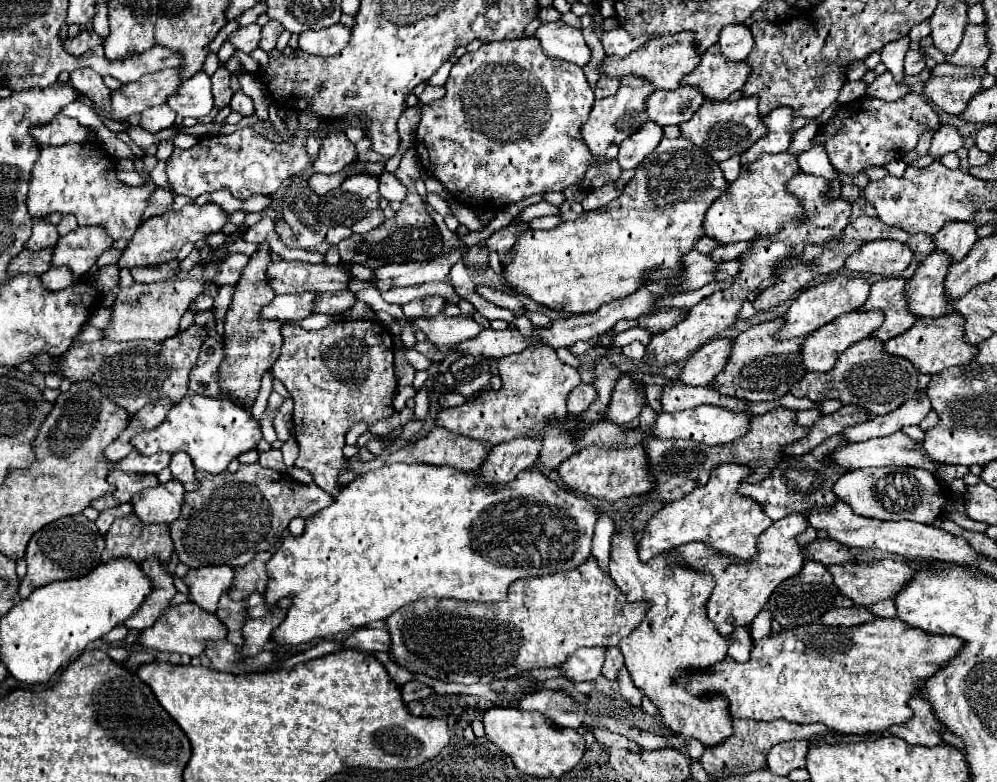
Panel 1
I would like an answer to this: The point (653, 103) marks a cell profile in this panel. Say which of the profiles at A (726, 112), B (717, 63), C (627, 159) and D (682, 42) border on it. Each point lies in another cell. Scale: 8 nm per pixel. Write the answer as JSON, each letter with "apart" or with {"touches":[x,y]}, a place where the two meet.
{"A":{"touches":[692,115]},"B":{"touches":[694,88]},"C":{"touches":[655,123]},"D":{"touches":[668,90]}}

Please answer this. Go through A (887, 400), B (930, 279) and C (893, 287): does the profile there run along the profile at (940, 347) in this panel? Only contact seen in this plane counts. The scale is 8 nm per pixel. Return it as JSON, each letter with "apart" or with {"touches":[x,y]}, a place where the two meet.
{"A":{"touches":[901,357]},"B":{"touches":[933,317]},"C":{"touches":[901,332]}}

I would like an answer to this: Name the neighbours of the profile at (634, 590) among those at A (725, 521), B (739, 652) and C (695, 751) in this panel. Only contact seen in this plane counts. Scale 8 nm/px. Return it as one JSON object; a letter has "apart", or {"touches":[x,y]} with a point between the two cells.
{"A":{"touches":[638,555]},"B":{"touches":[729,644]},"C":{"touches":[701,743]}}

